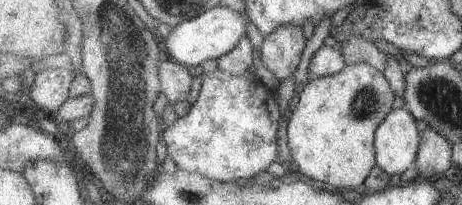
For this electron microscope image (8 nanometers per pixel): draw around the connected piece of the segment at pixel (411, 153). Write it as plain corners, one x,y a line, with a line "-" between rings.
406,108
393,110
391,115
380,124
375,135
375,148
377,164
390,176
401,175
417,163
418,154
422,144
422,134
418,130
418,120

